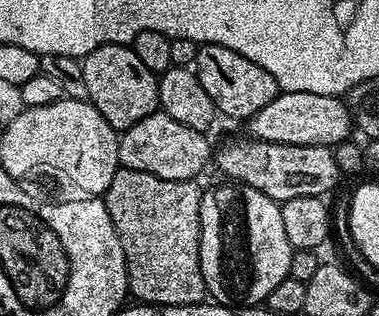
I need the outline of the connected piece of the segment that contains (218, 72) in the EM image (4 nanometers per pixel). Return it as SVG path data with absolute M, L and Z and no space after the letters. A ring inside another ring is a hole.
M203 44L195 51L193 69L197 80L201 80L201 88L209 92L209 100L213 100L216 111L227 118L243 118L250 120L269 100L281 93L277 80L265 72L253 60L245 60L241 52L233 52L233 48L225 48L221 44Z

